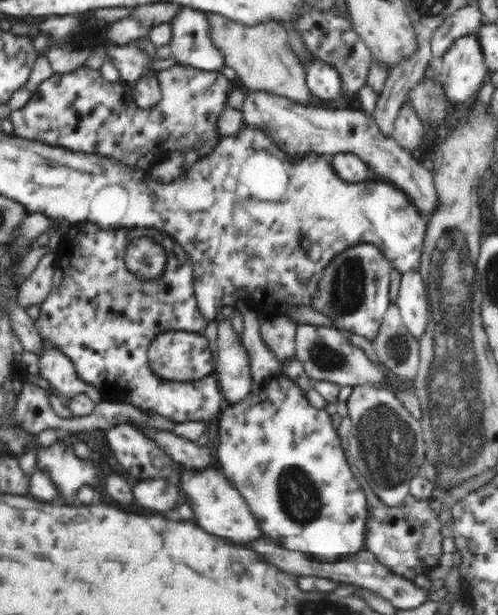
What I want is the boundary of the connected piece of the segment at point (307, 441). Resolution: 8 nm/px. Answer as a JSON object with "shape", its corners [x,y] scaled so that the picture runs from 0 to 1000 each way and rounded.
{"shape":[[[566,608],[556,613],[532,634],[520,642],[496,642],[484,655],[468,662],[450,660],[432,681],[436,693],[430,694],[430,704],[436,709],[436,719],[430,725],[436,746],[448,761],[456,779],[464,780],[468,792],[492,810],[508,841],[514,844],[516,855],[530,873],[544,875],[564,889],[580,896],[600,896],[612,901],[622,911],[641,915],[677,915],[693,911],[703,902],[719,901],[731,894],[731,876],[737,854],[739,818],[733,810],[727,792],[715,784],[711,769],[695,748],[695,738],[679,712],[679,699],[669,696],[665,676],[653,668],[653,663],[639,665],[620,657],[614,646],[600,637],[600,631],[580,621]]]}

